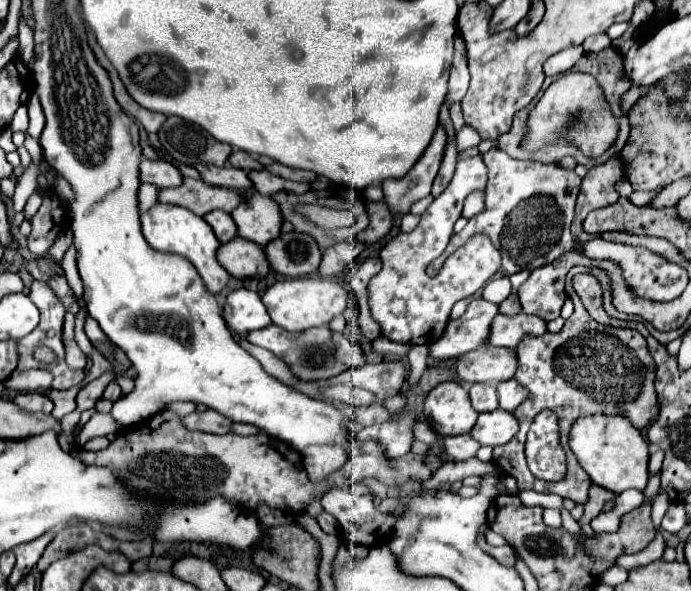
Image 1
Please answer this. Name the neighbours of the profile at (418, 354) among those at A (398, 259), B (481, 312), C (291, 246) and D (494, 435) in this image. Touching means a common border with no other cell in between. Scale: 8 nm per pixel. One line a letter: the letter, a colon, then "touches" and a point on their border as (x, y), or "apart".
A: touches (419, 343)
B: touches (428, 352)
C: apart
D: apart

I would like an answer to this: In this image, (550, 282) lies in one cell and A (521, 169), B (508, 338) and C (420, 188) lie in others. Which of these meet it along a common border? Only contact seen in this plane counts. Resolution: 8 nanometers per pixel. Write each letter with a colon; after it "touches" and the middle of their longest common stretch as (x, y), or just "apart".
A: touches (542, 266)
B: touches (535, 316)
C: apart

